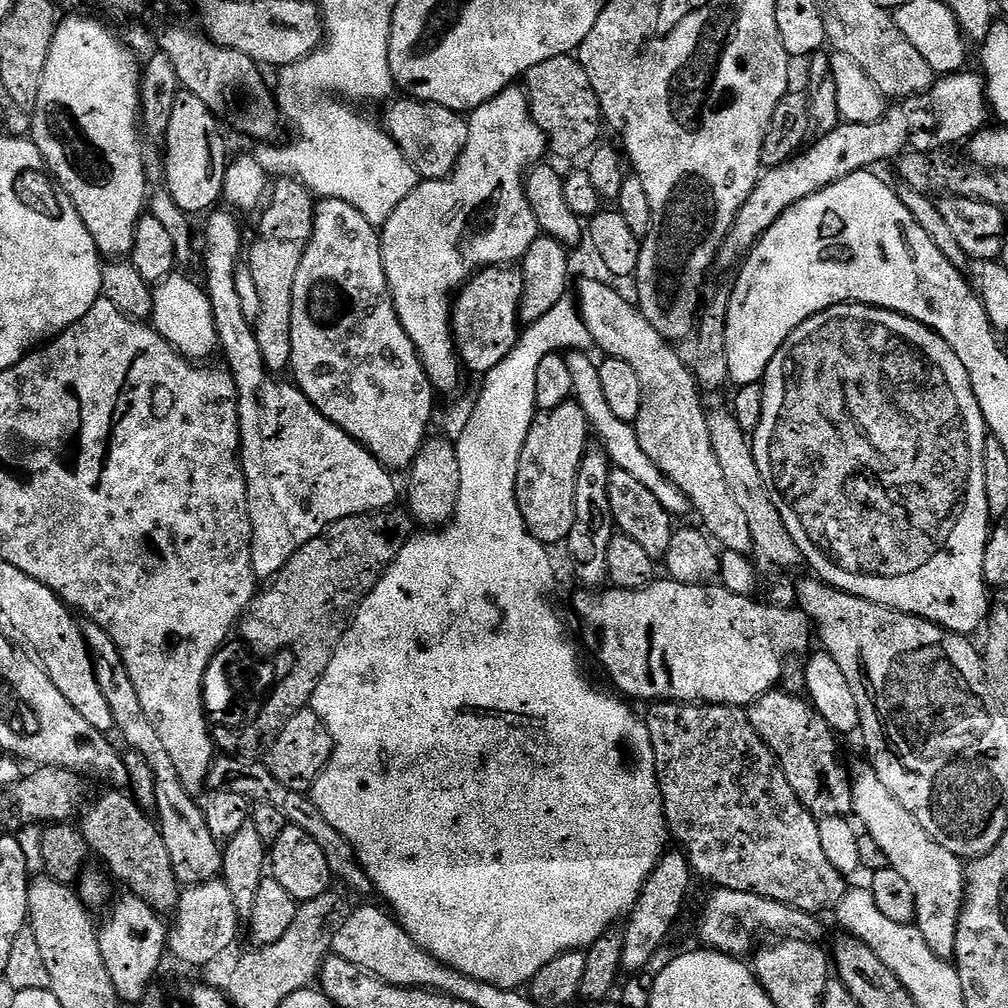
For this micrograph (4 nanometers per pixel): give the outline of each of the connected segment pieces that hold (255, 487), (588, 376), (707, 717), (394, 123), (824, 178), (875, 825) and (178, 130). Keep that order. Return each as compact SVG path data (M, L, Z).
M213 211L207 217L208 225L204 228L204 272L208 275L206 291L212 303L218 348L222 356L224 352L223 363L236 383L236 405L240 415L238 456L244 481L248 484L246 528L250 533L250 562L256 580L264 582L276 577L286 562L294 558L296 551L306 546L306 542L318 538L318 534L325 532L334 522L391 509L395 505L392 503L396 500L396 484L392 481L393 473L379 464L352 436L327 420L309 403L295 383L279 384L276 381L279 379L273 378L264 367L253 325L242 312L241 299L235 291L235 266L242 252L240 236L227 216L229 213L220 211Z
M572 350L567 353L566 369L570 381L570 392L574 397L575 403L582 406L591 431L595 435L596 432L600 435L600 440L604 443L605 448L603 448L603 451L606 453L609 461L619 471L638 478L638 482L642 482L642 486L646 486L646 490L650 490L654 494L654 498L658 498L658 502L669 514L677 514L676 512L684 510L687 511L688 504L686 500L679 494L678 490L673 488L666 479L662 478L654 465L641 452L633 425L623 424L621 420L614 418L613 414L611 414L609 407L606 405L605 398L601 394L597 361L595 359L592 361L588 355L589 353L584 350Z
M656 702L651 705L648 712L648 740L652 743L652 752L656 755L656 780L660 783L658 795L660 803L664 806L664 821L668 824L668 830L673 841L677 840L679 847L688 858L688 867L692 869L697 877L700 876L706 883L712 884L713 889L725 888L735 892L749 892L754 896L761 896L774 902L782 902L791 908L797 908L799 912L809 914L821 914L827 910L835 909L840 902L840 897L846 891L845 881L840 873L830 866L826 854L822 850L819 840L819 829L815 823L803 824L796 820L793 824L788 824L788 800L790 796L783 787L776 785L777 769L771 768L768 764L760 761L760 756L751 748L744 744L744 740L753 739L754 733L746 723L745 717L735 708L723 706L681 706L671 702Z
M400 98L385 114L382 124L421 181L451 176L468 137L468 121L461 113L451 112L437 104L421 104L411 98Z
M968 71L941 75L921 96L909 96L907 100L893 103L892 108L887 109L886 118L869 124L840 122L832 132L821 135L804 156L793 155L778 167L767 169L738 210L724 243L720 245L719 267L728 268L747 257L756 241L774 226L776 219L790 210L790 206L802 202L802 198L810 198L810 194L818 194L826 190L826 186L855 172L871 169L876 166L872 164L880 164L883 160L896 162L909 152L932 154L935 148L963 145L971 140L985 127L984 119L989 119L990 109L984 95L983 79L975 71Z
M864 784L854 796L854 813L860 819L859 827L874 842L878 842L878 850L888 859L888 868L900 877L901 885L910 893L912 903L916 905L915 925L920 929L922 938L926 938L926 946L936 956L948 958L956 951L956 927L960 921L960 909L964 907L964 890L966 887L966 872L962 867L960 857L950 854L942 846L935 844L933 840L918 826L916 819L912 817L903 806L896 801L884 788Z
M187 94L177 95L170 114L168 135L162 141L162 180L168 183L166 191L174 202L189 214L207 213L215 209L222 196L224 171L229 161L224 160L224 140L216 129L216 120L217 117L198 98Z

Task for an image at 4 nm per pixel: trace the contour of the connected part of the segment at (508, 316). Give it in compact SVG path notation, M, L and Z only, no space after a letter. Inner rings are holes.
M508 266L477 271L472 279L455 293L452 306L452 343L463 367L487 374L510 354L518 339L518 317L522 282L519 271Z

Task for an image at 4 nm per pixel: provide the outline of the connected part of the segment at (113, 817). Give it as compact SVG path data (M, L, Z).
M108 790L105 796L100 796L88 809L85 807L84 821L78 824L78 830L83 834L84 841L88 843L89 849L93 853L100 855L100 860L125 884L127 891L131 895L137 896L138 899L144 900L157 913L171 913L176 907L176 903L180 900L182 891L181 885L176 882L176 875L170 866L170 856L166 854L166 846L160 837L160 829L149 816L144 816L139 810L141 805L135 799L130 800L123 796L123 791Z

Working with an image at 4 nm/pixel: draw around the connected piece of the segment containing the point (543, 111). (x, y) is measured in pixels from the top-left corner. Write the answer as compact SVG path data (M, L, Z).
M575 55L550 58L534 66L524 73L522 87L528 99L528 113L544 135L551 155L553 152L564 160L572 160L584 151L587 153L597 143L595 140L600 136L600 128L602 132L600 104Z

